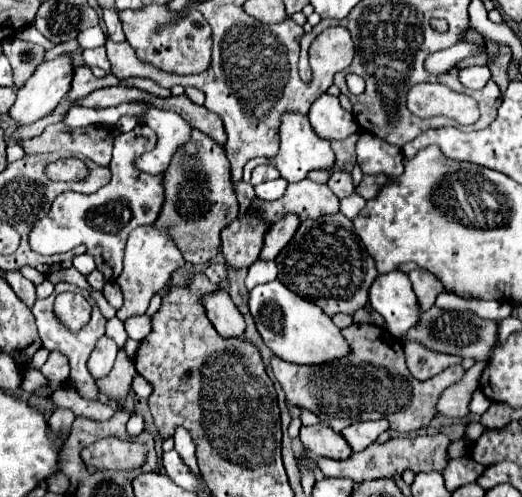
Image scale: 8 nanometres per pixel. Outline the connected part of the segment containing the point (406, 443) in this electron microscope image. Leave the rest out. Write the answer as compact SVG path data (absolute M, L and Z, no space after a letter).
M437 433L437 435L419 435L419 437L395 437L387 443L379 445L373 443L361 453L353 453L349 459L327 459L319 457L315 463L321 469L325 477L347 477L351 481L363 481L363 479L381 479L381 477L393 477L397 473L403 473L405 469L411 469L413 473L421 471L443 471L447 463L447 445L451 441Z

